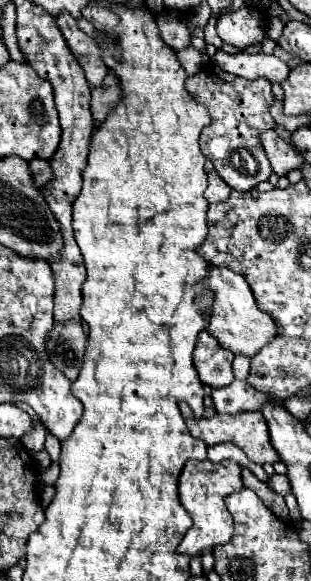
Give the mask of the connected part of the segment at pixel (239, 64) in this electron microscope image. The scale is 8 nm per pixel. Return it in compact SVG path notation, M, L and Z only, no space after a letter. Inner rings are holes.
M222 50L216 52L216 64L236 76L244 76L244 78L260 78L266 76L270 82L284 82L286 76L290 74L290 68L284 60L276 58L274 54L246 54L246 52L238 52L238 54L226 54Z

